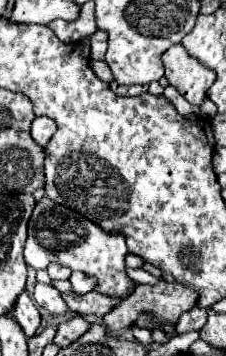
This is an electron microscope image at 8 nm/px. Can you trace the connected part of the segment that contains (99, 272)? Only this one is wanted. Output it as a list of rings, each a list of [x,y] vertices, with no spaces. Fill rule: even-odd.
[[[48,197],[36,203],[28,221],[28,241],[24,247],[24,259],[30,267],[46,269],[48,263],[62,263],[72,271],[94,275],[98,279],[96,291],[104,295],[126,295],[126,291],[132,291],[136,287],[136,283],[126,275],[126,253],[128,249],[122,235],[106,235],[92,221],[84,219],[82,215],[60,203],[54,203]]]

